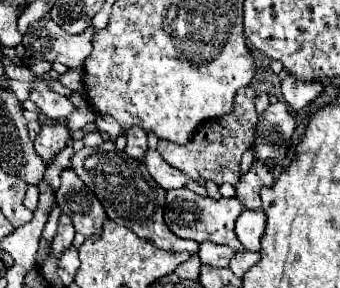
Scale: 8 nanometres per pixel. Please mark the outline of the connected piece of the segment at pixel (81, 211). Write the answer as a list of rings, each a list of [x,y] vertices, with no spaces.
[[[64,170],[60,174],[60,190],[56,192],[56,202],[66,216],[70,216],[76,232],[84,236],[100,236],[102,224],[106,222],[106,212],[98,198],[80,182],[72,170]]]

